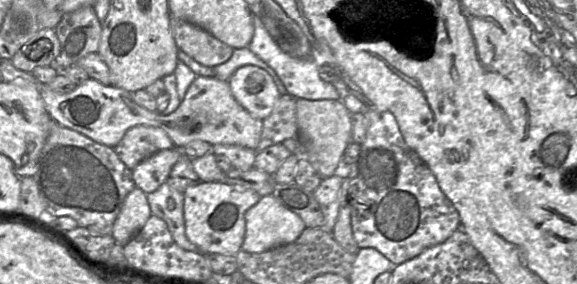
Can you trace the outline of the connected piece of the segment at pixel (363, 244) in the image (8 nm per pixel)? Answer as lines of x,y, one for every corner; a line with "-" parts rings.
389,111
365,112
368,130
356,161
346,167
350,179
351,227
359,248
375,248
395,265
446,241
460,228
460,216
421,158
403,139

